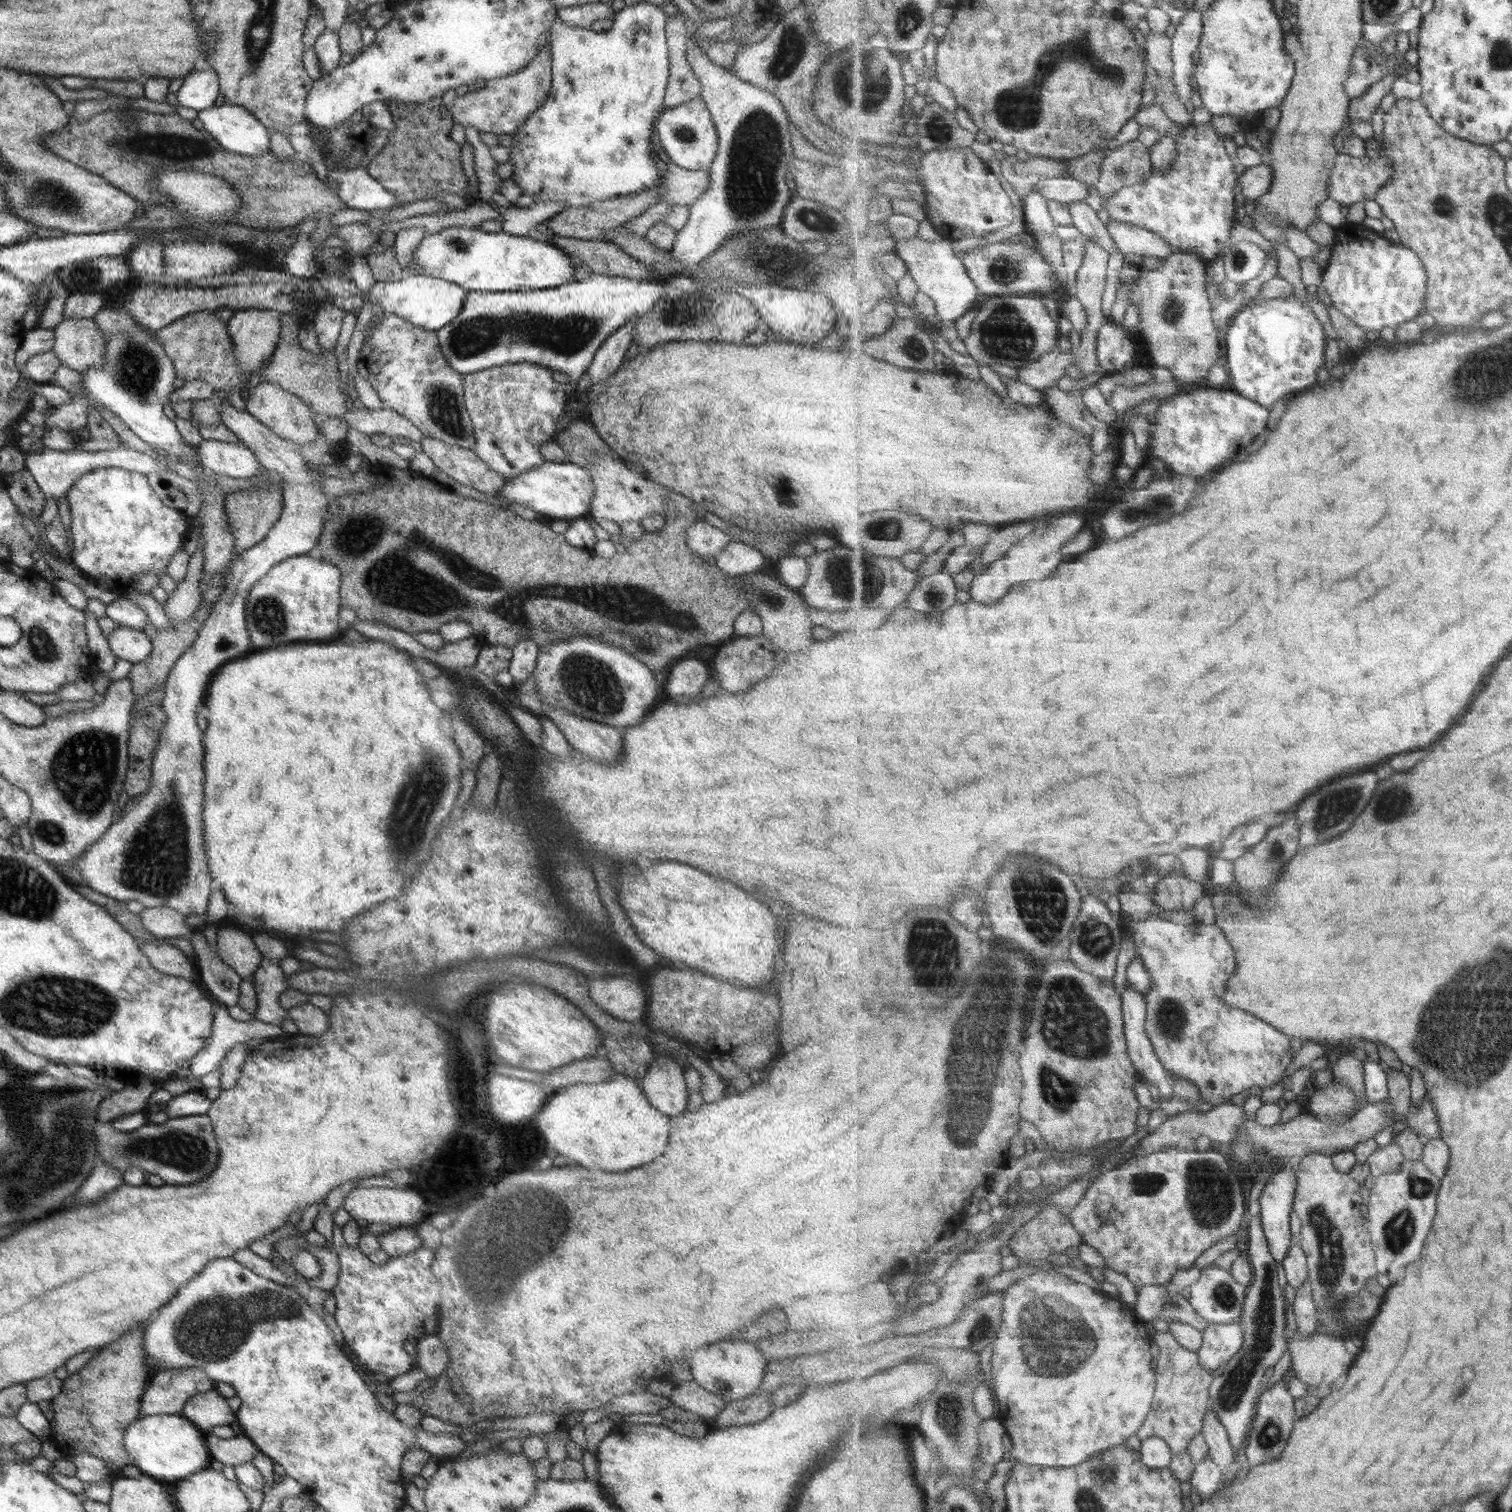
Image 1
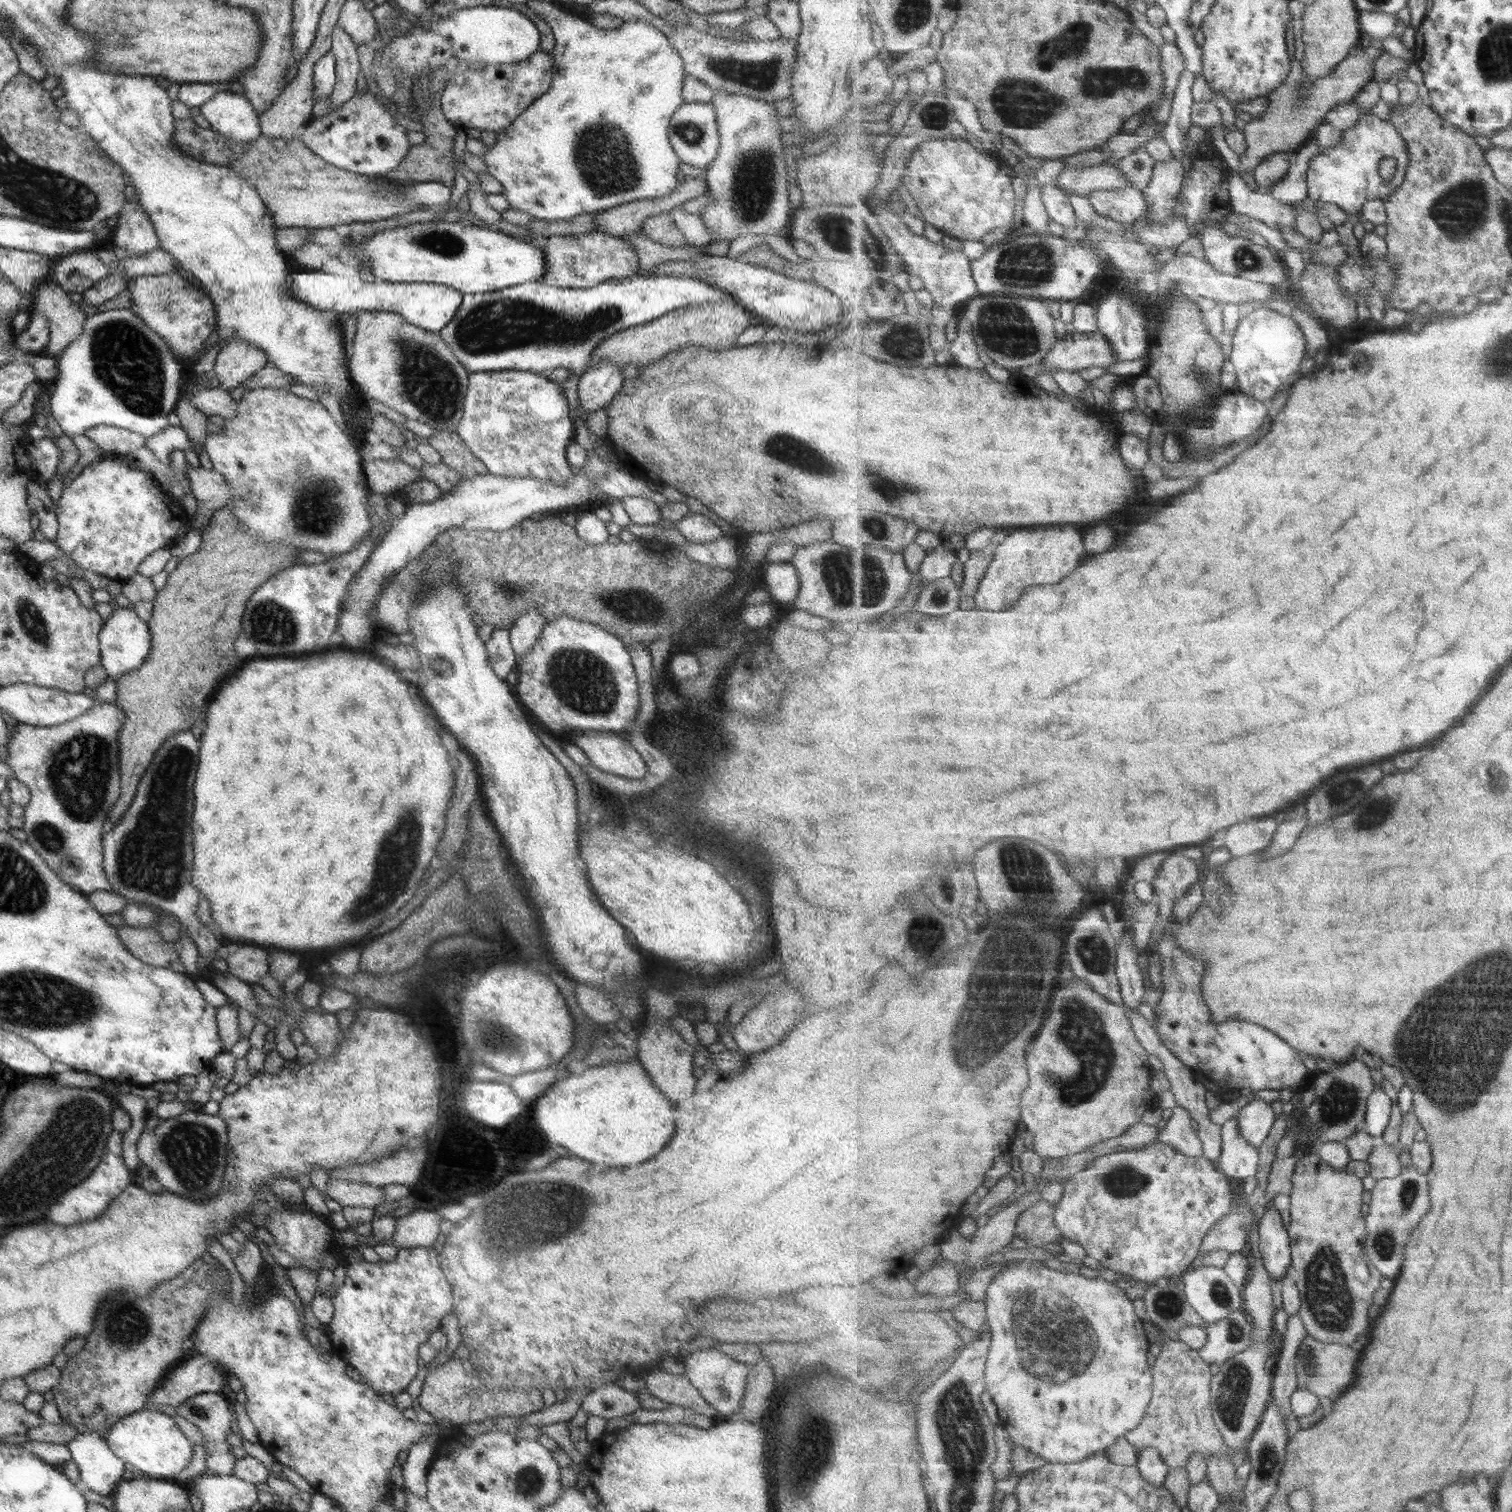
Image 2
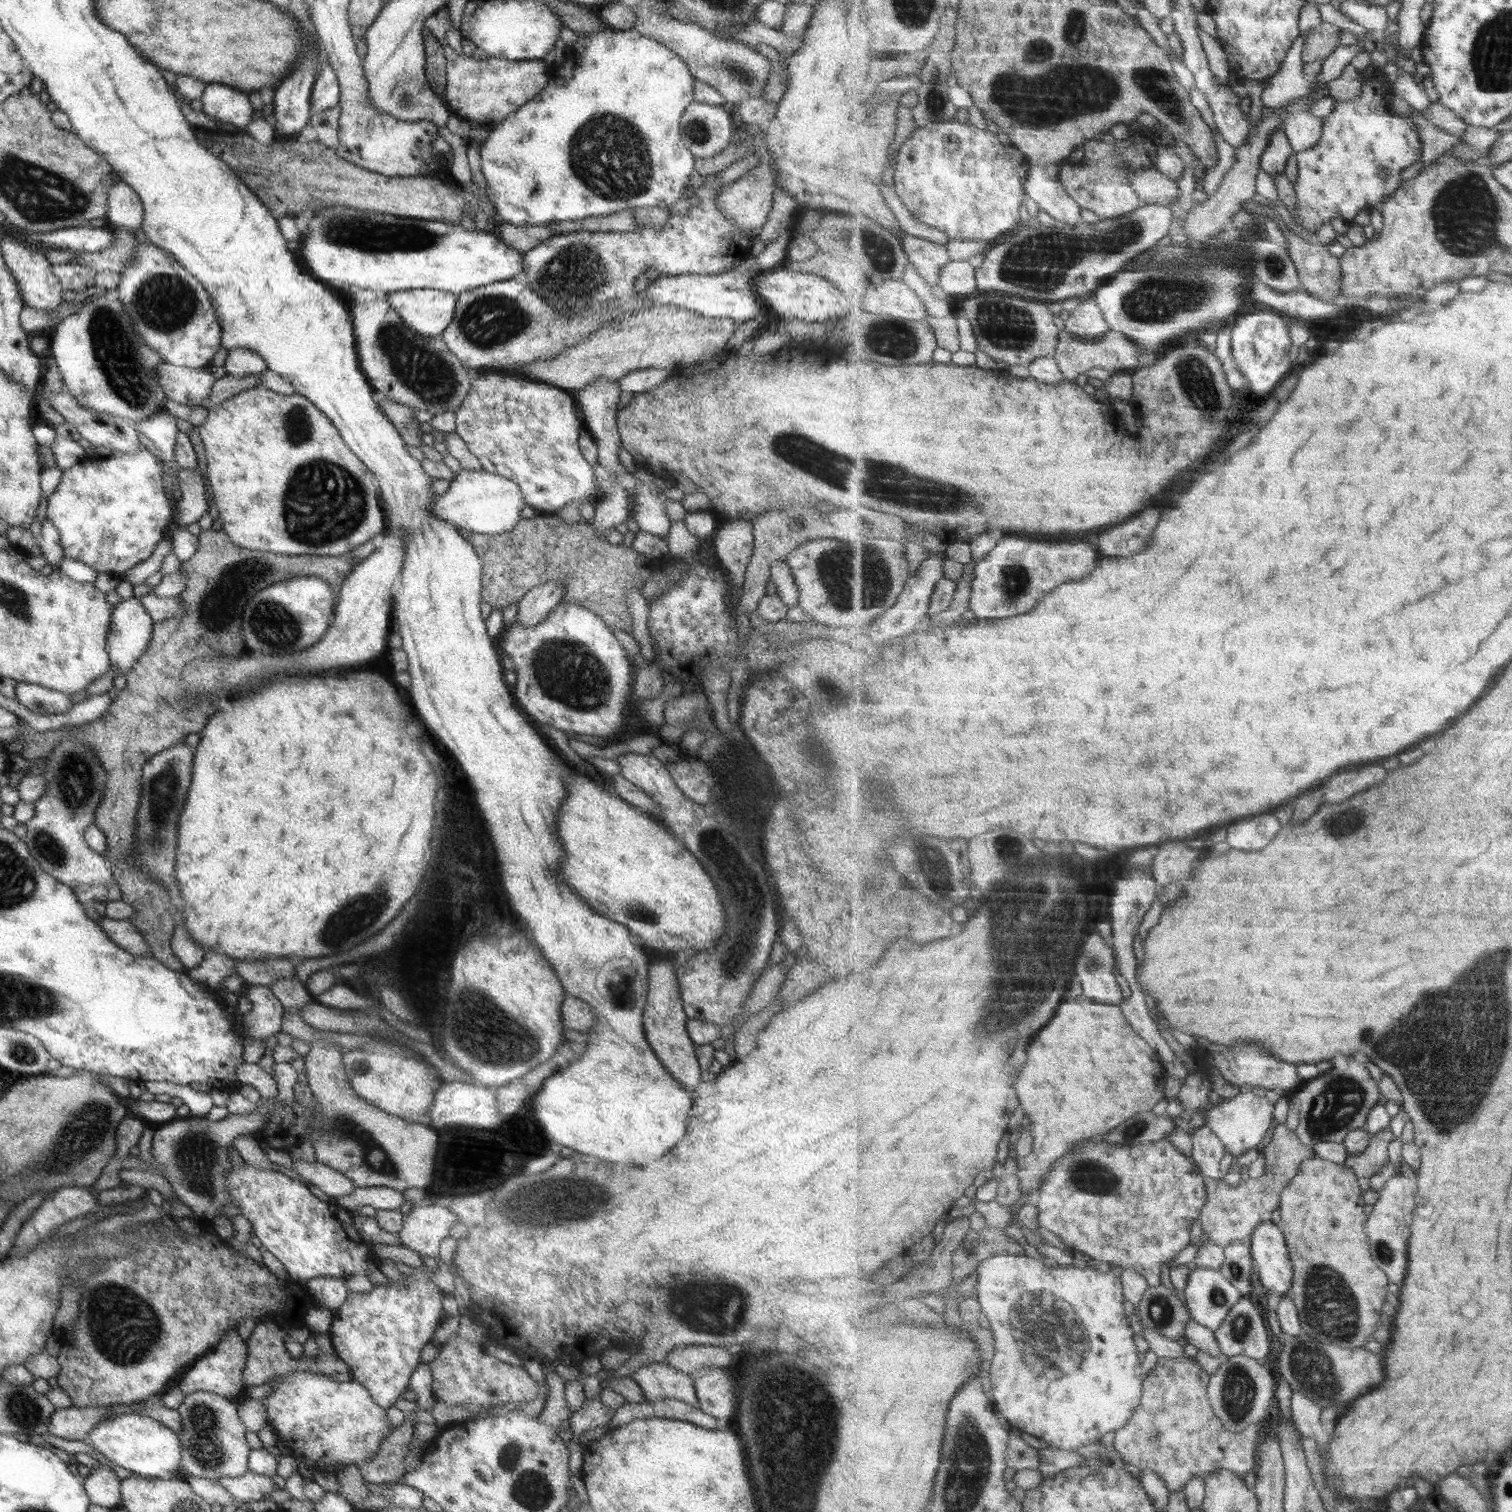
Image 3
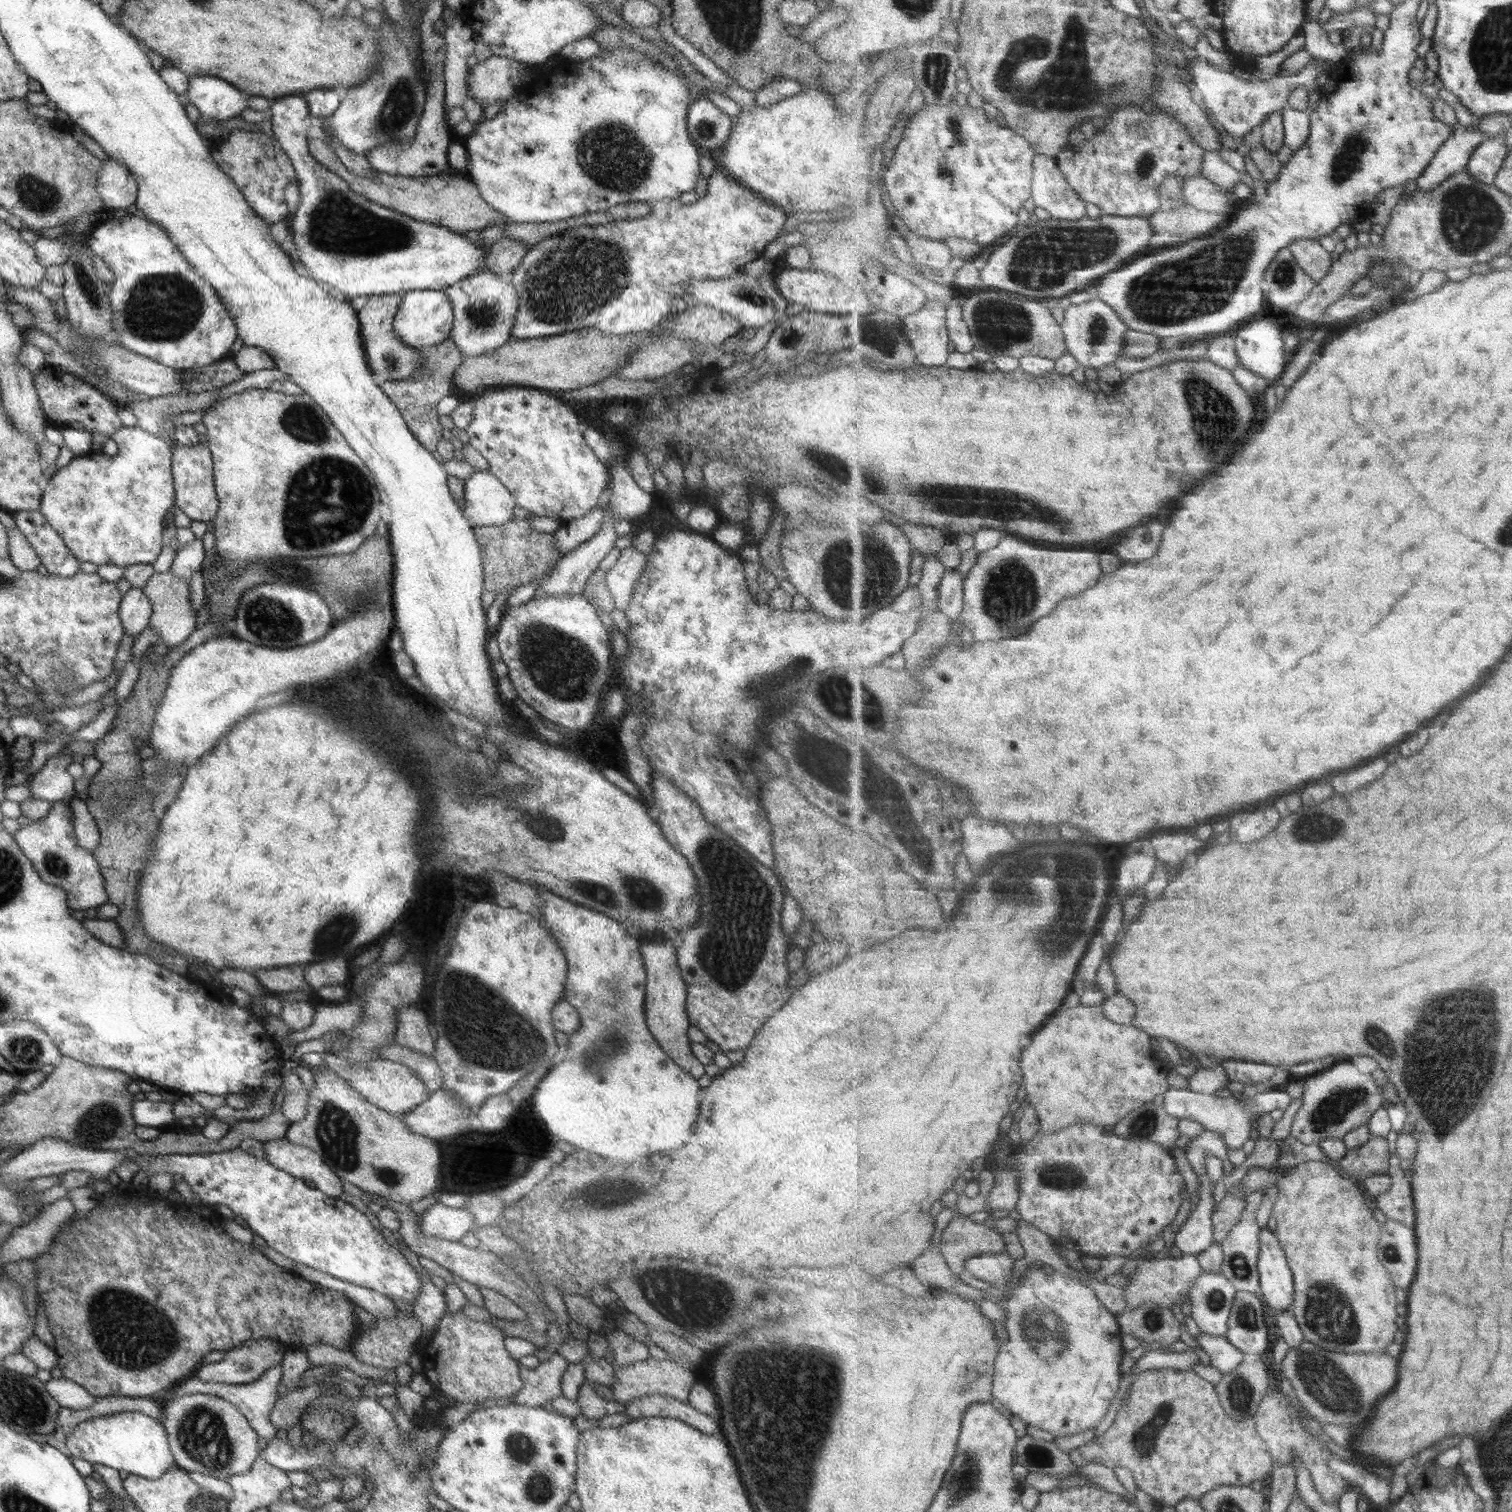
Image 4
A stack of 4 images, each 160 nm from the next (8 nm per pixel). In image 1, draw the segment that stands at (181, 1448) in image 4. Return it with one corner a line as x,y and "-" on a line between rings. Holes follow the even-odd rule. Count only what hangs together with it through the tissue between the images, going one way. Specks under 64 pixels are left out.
214,1390
187,1398
182,1404
180,1416
204,1434
209,1434
215,1426
230,1426
235,1418
225,1399

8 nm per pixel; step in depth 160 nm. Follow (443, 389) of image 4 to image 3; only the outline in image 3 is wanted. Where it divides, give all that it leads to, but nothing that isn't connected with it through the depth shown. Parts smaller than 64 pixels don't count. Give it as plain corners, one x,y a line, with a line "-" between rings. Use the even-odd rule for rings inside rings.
373,392
373,401
377,404
379,411
383,412
383,417
391,427
395,429
395,433
399,434
399,438
407,446
417,447
421,432
419,431
419,423
413,418
415,411
399,404
393,403
391,400
383,397
383,394

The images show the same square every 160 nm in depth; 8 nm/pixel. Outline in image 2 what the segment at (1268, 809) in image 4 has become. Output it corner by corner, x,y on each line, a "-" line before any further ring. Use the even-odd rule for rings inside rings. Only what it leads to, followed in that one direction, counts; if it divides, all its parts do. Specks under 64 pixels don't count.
1273,816
1235,824
1227,832
1227,848
1234,857
1255,854
1270,846
1277,830
1278,824

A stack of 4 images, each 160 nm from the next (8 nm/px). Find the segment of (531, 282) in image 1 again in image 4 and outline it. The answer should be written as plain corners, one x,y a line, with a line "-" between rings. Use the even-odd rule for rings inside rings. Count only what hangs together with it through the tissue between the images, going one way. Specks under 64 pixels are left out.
287,95
269,100
270,130
281,150
293,166
297,188
301,194
299,206
293,212
289,222
289,234
296,248
297,260
309,270
309,276
328,287
344,299
355,296
400,295
415,290
442,291
444,288
467,278
480,270
486,270
487,249
474,244
464,235
451,232
439,225
419,222
394,210
383,208
355,195
347,182
325,166
317,163
308,153
307,134
313,123
304,95

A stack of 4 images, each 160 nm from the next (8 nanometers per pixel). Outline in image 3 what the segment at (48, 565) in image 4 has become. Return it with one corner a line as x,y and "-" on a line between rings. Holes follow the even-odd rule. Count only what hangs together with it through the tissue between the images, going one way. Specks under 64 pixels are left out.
33,517
29,530
36,541
36,545
39,546
45,562
56,568
64,556
57,529
46,518
38,520

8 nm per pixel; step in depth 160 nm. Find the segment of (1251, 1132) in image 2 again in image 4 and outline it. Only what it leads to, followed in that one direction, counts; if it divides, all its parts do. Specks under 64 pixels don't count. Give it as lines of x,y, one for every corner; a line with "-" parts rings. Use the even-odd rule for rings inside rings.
1170,1088
1162,1094
1162,1107
1170,1116
1180,1119
1190,1119
1199,1122
1207,1131
1218,1132
1227,1142
1229,1149
1241,1149
1243,1144
1251,1138
1251,1124
1256,1122
1258,1112
1273,1112
1285,1110
1291,1104
1291,1096
1286,1091
1267,1090
1257,1093
1253,1098
1230,1094
1228,1097
1219,1097
1203,1092
1192,1092
1187,1089

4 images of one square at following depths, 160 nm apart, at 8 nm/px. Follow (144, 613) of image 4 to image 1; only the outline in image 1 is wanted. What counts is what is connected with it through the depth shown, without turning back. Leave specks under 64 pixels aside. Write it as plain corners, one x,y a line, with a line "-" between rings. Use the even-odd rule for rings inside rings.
116,626
107,636
109,650
115,658
143,664
152,649
150,638
143,631

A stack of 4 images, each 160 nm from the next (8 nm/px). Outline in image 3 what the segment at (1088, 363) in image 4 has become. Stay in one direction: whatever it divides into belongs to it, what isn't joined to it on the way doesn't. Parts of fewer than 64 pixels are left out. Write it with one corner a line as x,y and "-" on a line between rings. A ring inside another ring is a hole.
1085,301
1079,308
1072,312
1065,321
1065,328
1083,340
1101,338
1111,330
1099,305
1093,301

